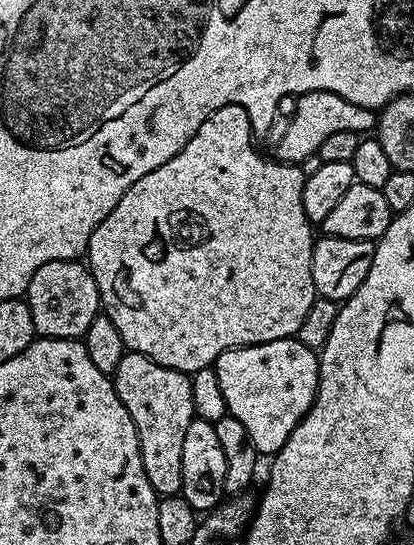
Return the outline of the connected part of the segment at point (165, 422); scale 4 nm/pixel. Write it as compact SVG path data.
M124 353L113 375L115 391L137 428L145 476L156 495L175 496L182 491L181 447L185 428L195 417L191 379L180 370L165 368L140 354Z

